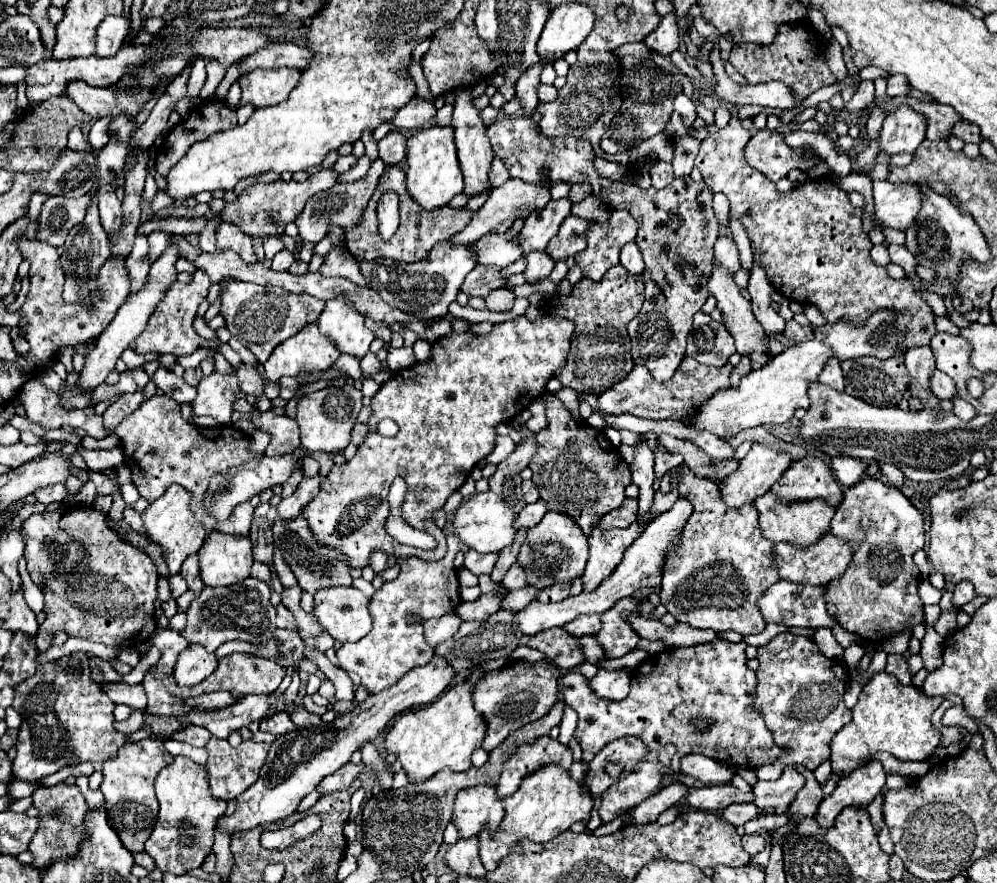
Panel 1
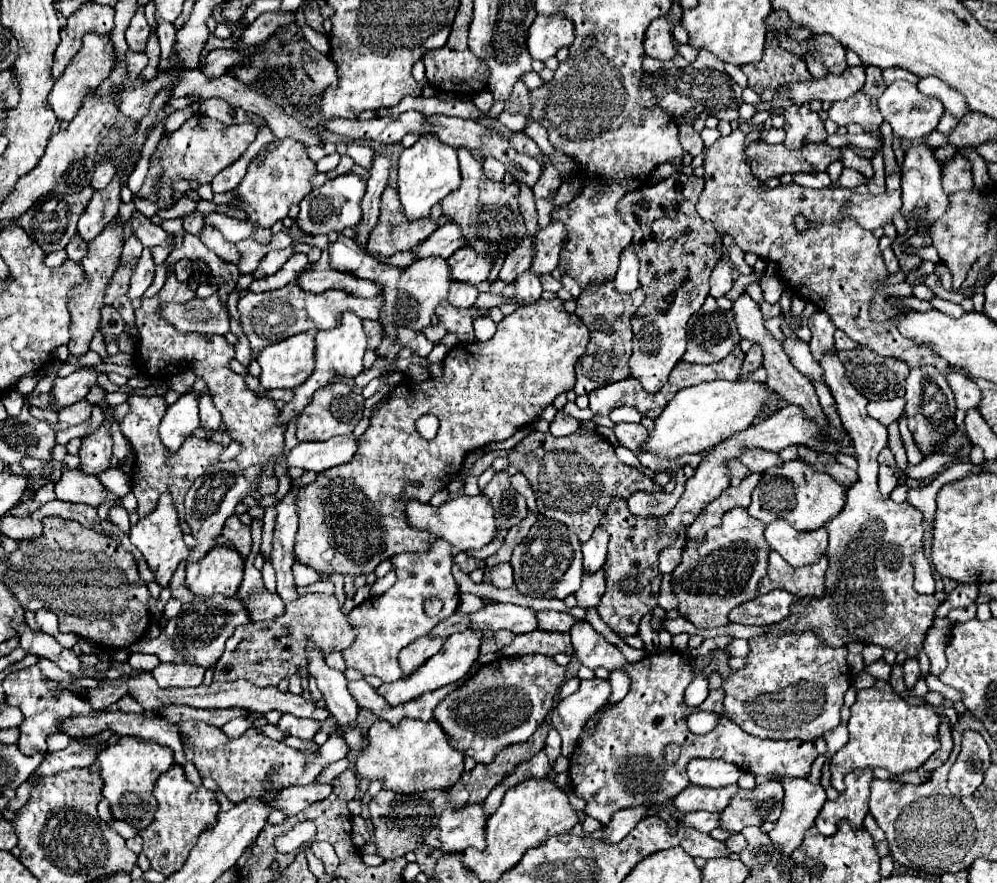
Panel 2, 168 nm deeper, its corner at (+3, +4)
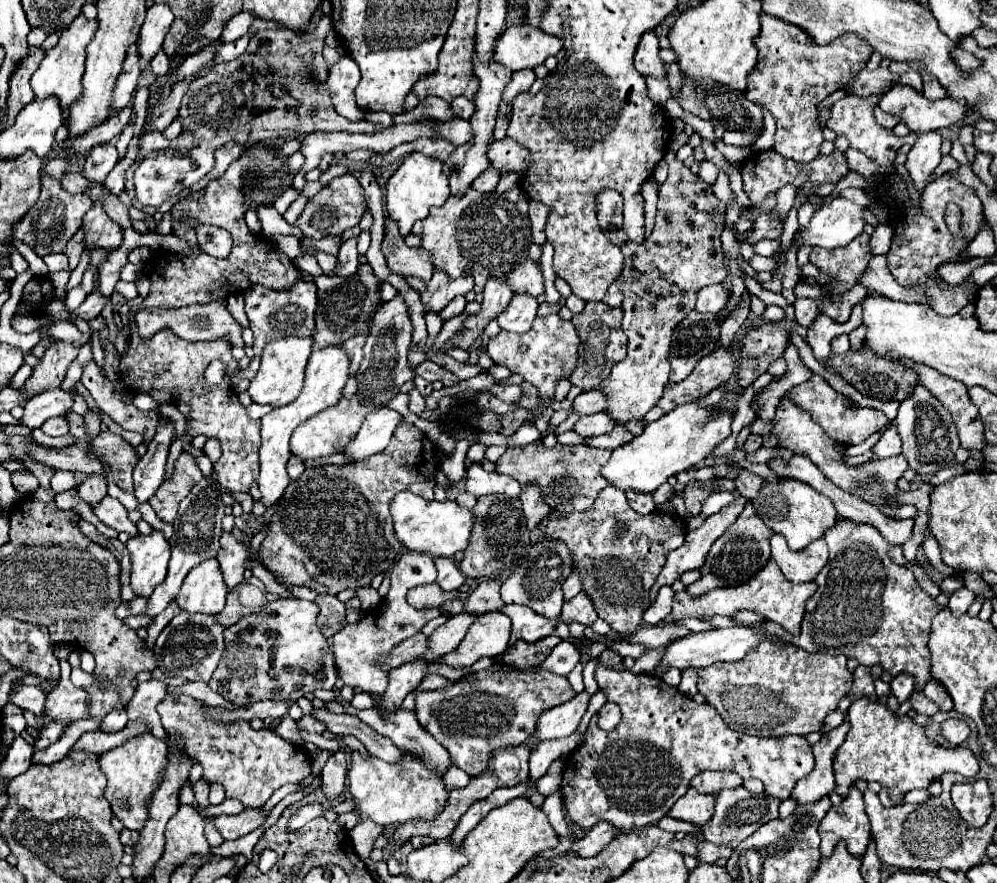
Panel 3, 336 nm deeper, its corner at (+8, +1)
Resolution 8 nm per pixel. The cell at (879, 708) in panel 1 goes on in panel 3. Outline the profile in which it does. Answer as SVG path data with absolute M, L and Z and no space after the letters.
M866 695L856 699L848 713L850 731L844 743L834 755L834 777L836 793L840 797L848 795L848 787L858 781L878 781L882 787L888 787L894 801L900 801L900 795L912 789L926 789L928 783L940 777L944 771L958 771L964 777L972 779L978 773L978 759L968 749L944 749L928 739L926 727L920 727L908 715L896 715L888 705L880 701L870 701Z

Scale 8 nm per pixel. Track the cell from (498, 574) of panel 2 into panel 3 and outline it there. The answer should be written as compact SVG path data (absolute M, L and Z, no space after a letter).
M486 577L486 579L482 579L482 583L468 595L464 611L480 615L480 613L496 611L496 609L500 609L500 605L504 605L504 601L500 599L500 579L498 579L498 577Z

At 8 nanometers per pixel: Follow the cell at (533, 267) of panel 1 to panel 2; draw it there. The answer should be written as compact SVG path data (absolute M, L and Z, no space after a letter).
M523 272L515 282L515 298L519 304L535 304L541 300L541 282L533 272Z

